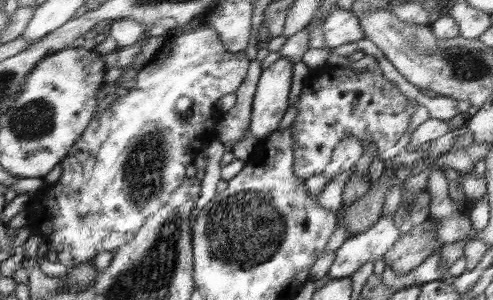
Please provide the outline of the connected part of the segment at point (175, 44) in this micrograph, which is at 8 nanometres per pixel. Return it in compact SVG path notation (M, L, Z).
M202 24L192 28L192 30L184 30L184 32L167 36L161 49L155 56L140 69L136 75L136 84L130 87L124 96L119 96L111 103L102 113L95 113L86 130L80 135L75 145L70 149L70 153L62 160L62 173L60 179L55 184L46 186L34 196L27 209L29 214L28 228L32 232L45 238L50 246L58 253L59 262L62 262L66 268L70 269L83 262L92 261L93 258L102 252L115 253L121 246L124 246L132 240L132 237L140 230L140 227L146 222L149 216L164 206L169 201L172 193L180 186L180 183L186 178L186 168L193 164L195 157L200 155L205 144L217 138L216 125L221 120L222 113L217 108L216 102L226 94L235 92L242 84L243 78L247 75L250 59L245 51L233 53L225 48L221 38L216 30L208 28Z

